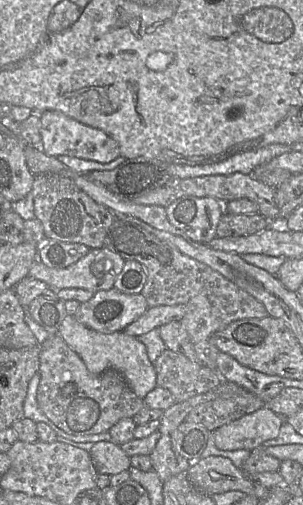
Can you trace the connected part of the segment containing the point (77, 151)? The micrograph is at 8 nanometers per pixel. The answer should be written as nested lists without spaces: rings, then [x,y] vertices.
[[[57,110],[42,111],[39,119],[42,151],[49,156],[64,155],[100,163],[109,163],[120,156],[118,143],[100,129],[85,125]]]

